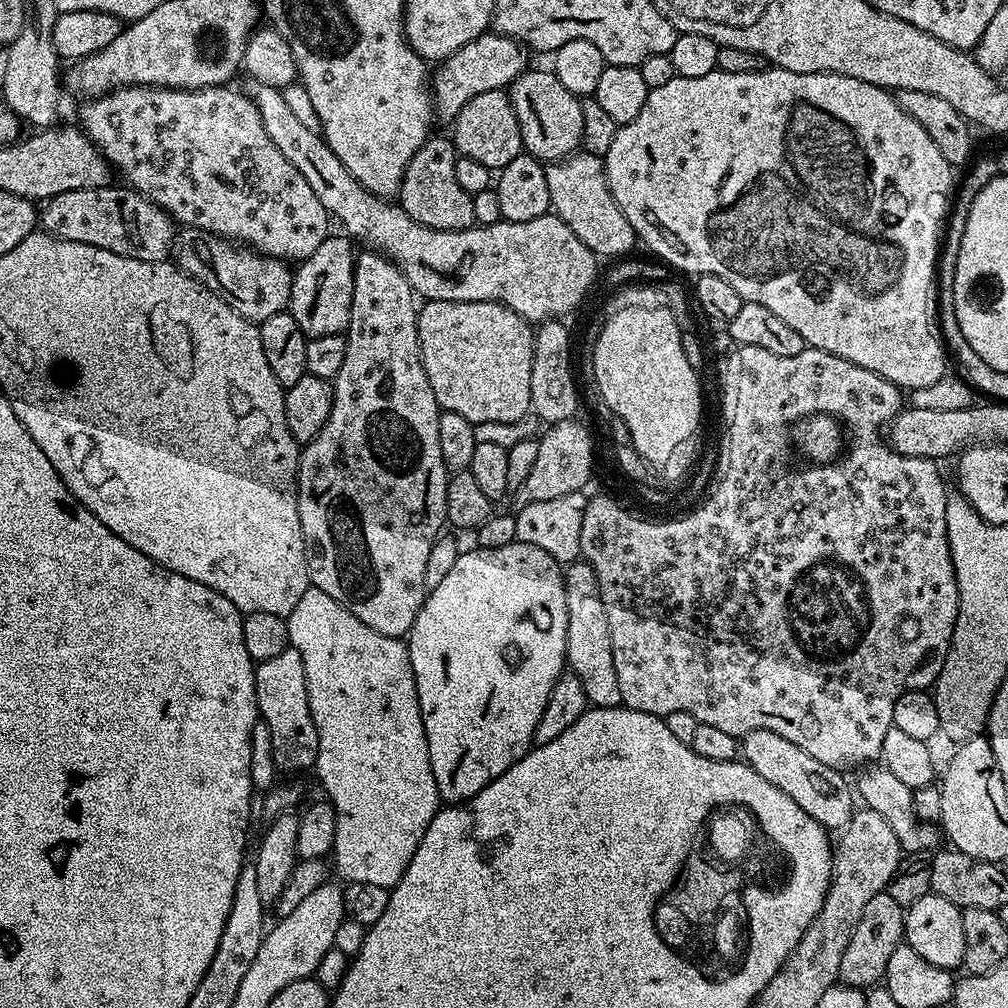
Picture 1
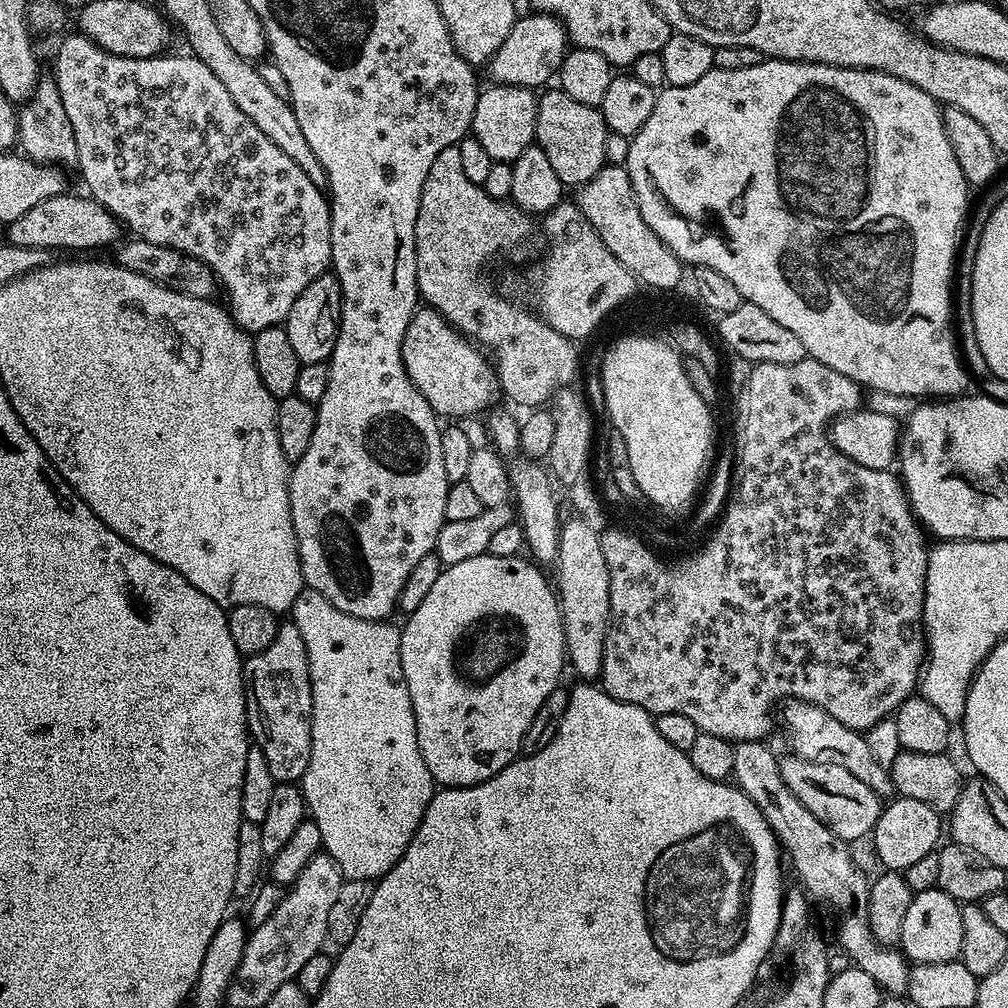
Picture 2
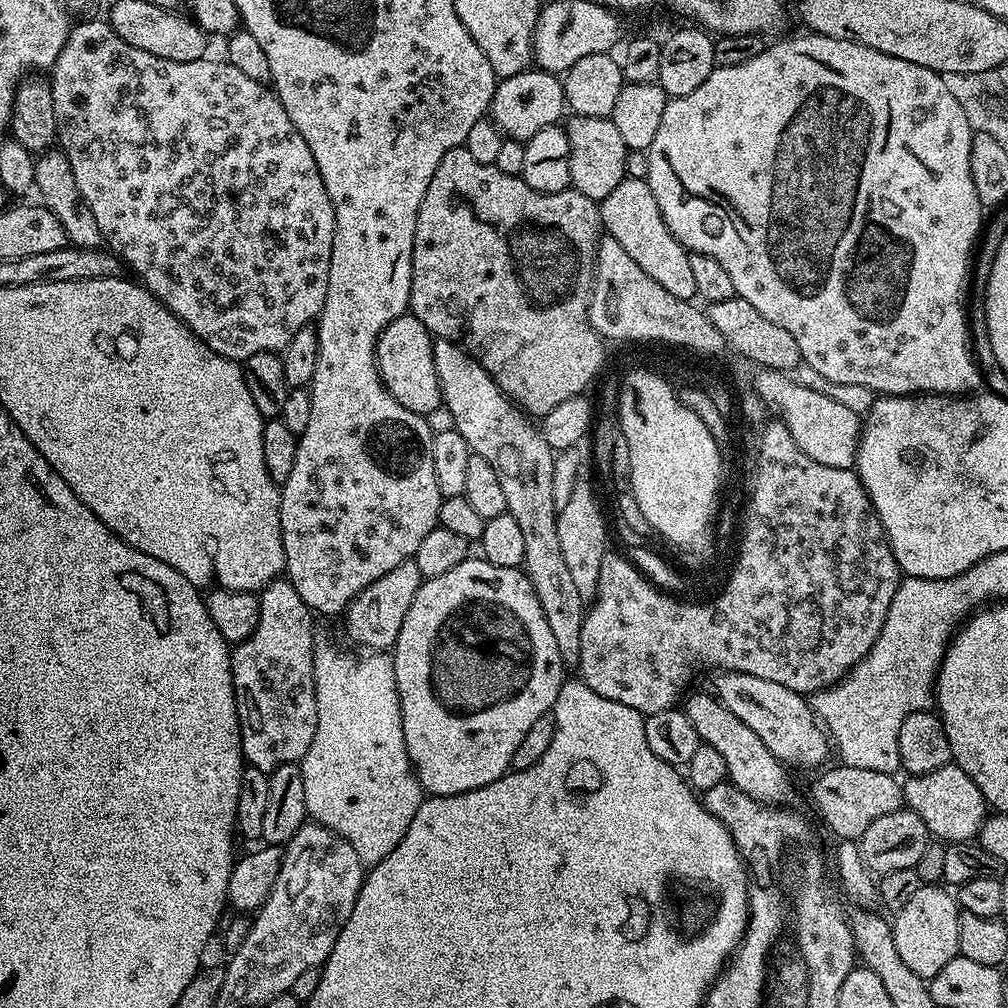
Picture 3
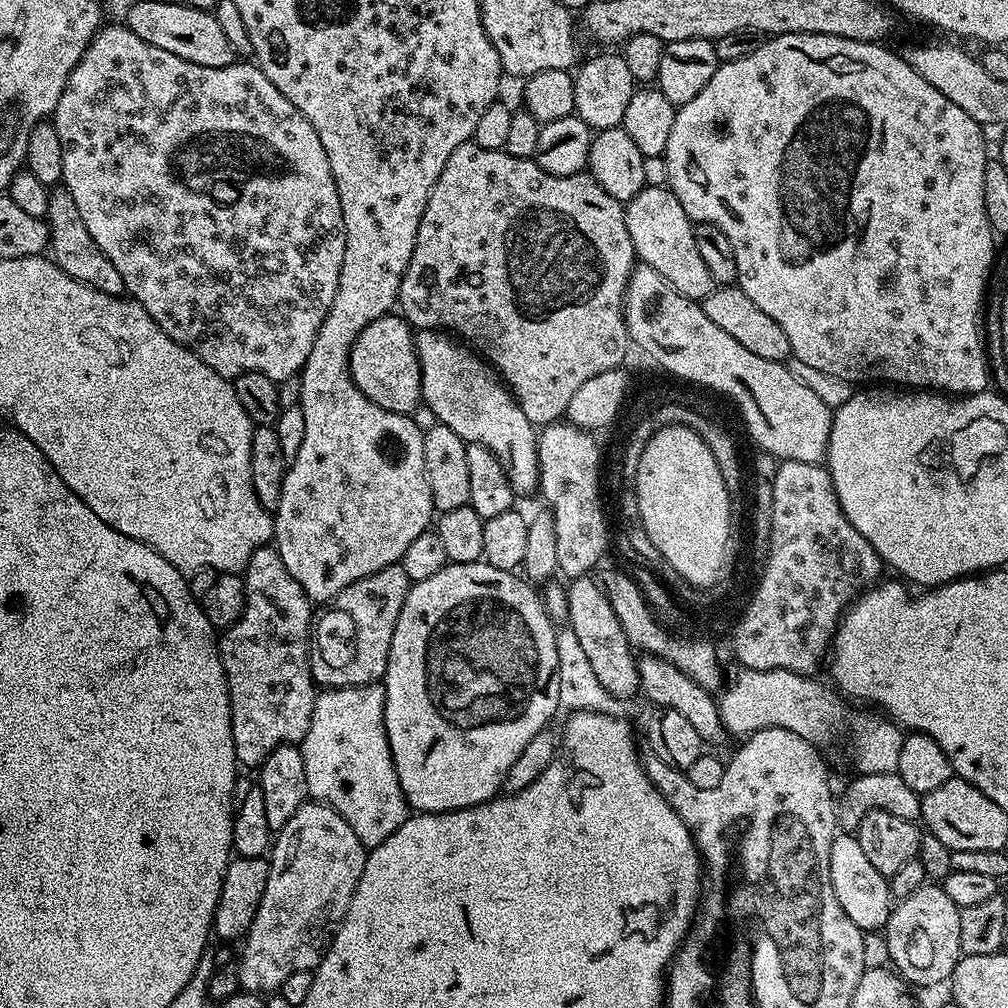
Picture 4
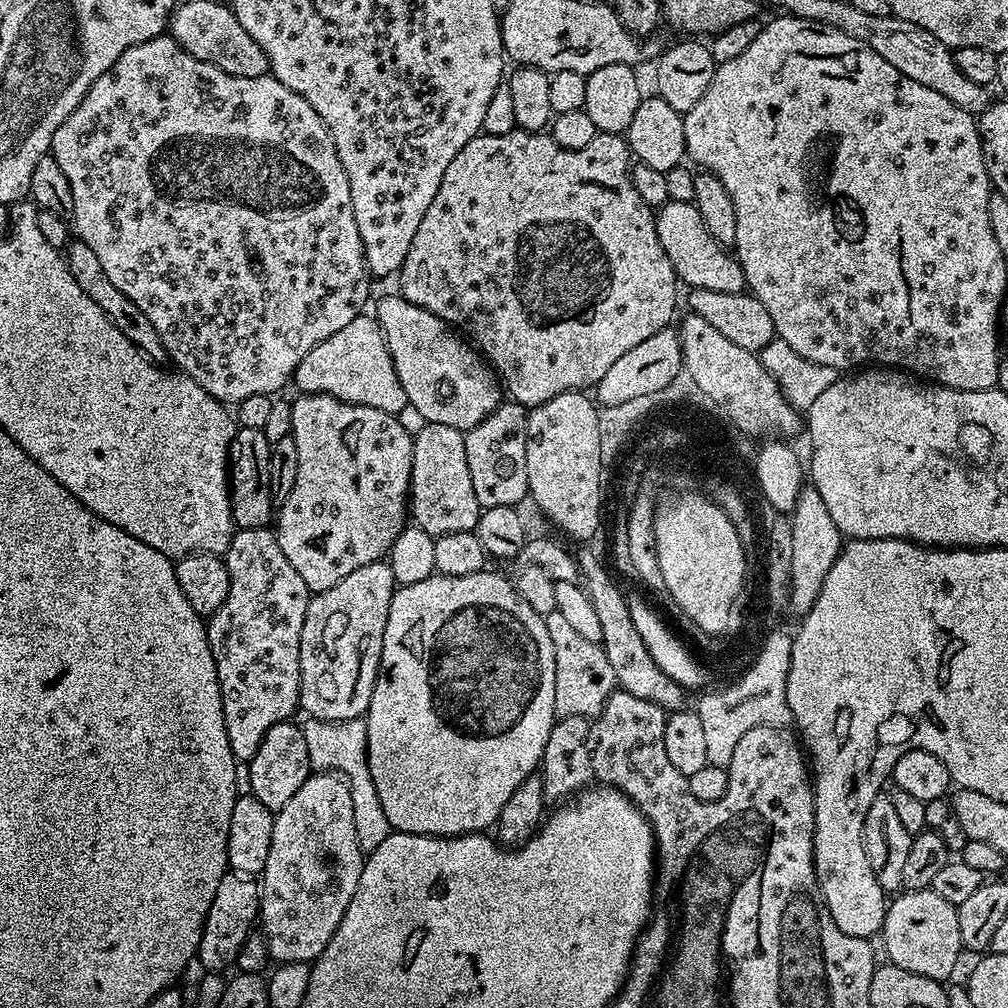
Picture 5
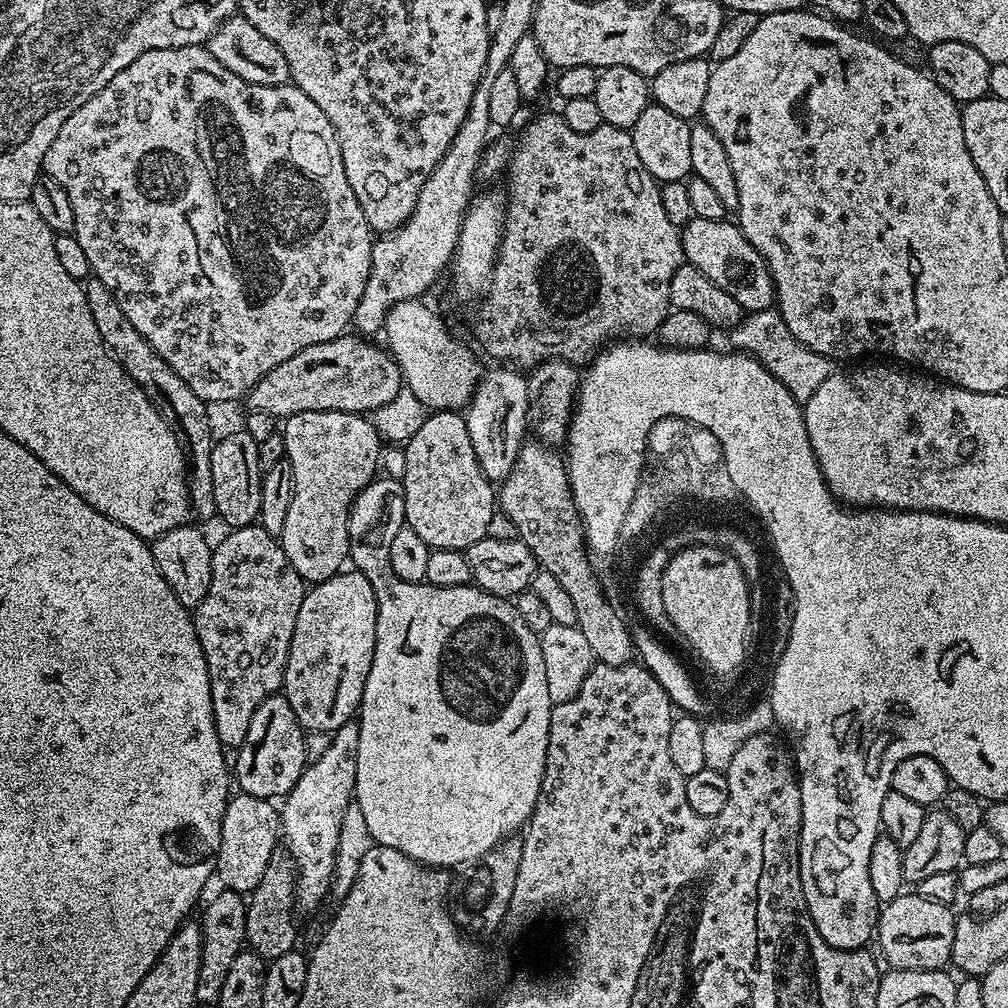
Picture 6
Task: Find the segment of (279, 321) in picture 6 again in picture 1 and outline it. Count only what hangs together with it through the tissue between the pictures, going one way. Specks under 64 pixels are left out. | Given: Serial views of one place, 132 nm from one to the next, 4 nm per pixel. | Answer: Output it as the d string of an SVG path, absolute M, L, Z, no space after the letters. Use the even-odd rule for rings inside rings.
M130 86L129 88L115 88L112 92L89 99L80 108L79 127L91 138L92 144L100 151L105 160L112 165L117 173L125 176L127 183L140 192L150 202L154 202L162 210L166 210L177 225L185 228L201 228L212 232L215 236L222 236L240 246L247 246L262 256L271 256L274 260L285 262L299 262L305 260L330 234L330 217L328 211L318 202L314 190L290 166L290 162L282 155L282 150L270 142L270 134L266 134L266 126L262 126L262 116L254 106L254 102L243 91L235 92L232 86L218 88L151 88L150 86Z

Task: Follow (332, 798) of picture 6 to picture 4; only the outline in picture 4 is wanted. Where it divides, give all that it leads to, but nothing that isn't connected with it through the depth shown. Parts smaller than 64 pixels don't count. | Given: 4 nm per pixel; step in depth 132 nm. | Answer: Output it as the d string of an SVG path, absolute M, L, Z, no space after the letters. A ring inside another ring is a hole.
M306 802L293 818L280 828L273 839L268 856L268 877L262 902L247 936L242 941L244 953L238 956L240 986L243 991L272 994L290 978L290 974L312 972L320 965L320 957L331 941L334 929L350 906L350 898L362 878L367 849L340 814L327 804Z

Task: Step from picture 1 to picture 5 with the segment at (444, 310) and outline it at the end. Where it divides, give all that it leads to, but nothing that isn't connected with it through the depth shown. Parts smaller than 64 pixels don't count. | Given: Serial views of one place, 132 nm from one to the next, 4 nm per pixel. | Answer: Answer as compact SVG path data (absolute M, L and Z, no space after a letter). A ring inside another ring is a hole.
M361 314L342 326L342 330L330 334L326 342L318 342L302 362L298 362L294 384L304 394L332 396L342 404L370 406L375 412L399 414L409 407L406 390L398 382L398 370L394 370L392 355L375 315Z

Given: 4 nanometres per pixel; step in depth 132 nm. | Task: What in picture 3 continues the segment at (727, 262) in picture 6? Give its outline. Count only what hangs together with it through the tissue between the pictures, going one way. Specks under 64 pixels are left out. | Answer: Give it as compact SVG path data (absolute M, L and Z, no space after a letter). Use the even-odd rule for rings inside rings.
M626 178L622 182L618 182L618 186L614 186L614 190L610 190L610 194L606 194L606 198L599 201L599 206L603 231L612 236L614 242L618 242L618 246L622 246L622 250L626 250L626 254L630 254L630 258L634 258L634 262L638 262L638 266L642 266L642 270L646 274L650 274L650 278L654 278L654 282L658 282L658 286L670 290L670 294L674 294L674 298L679 300L691 301L696 296L694 273L690 267L690 253L687 248L680 245L678 238L674 238L674 234L666 226L666 222L662 218L662 210L658 210L658 202L654 198L647 180Z

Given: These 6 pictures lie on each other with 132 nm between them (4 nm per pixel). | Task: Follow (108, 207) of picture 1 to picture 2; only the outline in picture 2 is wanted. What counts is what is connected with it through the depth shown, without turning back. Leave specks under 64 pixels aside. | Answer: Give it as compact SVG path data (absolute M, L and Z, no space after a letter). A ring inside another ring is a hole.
M61 194L54 198L46 198L46 202L38 202L38 206L30 206L22 218L14 218L7 225L7 243L31 248L65 248L68 254L84 254L87 248L104 248L115 245L122 236L122 225L110 210L106 210L87 194L68 196Z

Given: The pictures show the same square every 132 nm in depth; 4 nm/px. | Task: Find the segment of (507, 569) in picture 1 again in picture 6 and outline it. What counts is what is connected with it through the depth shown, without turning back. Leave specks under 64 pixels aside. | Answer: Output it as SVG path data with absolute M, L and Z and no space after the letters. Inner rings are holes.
M356 540L350 544L351 559L353 556L354 559L360 560L367 552L372 552L368 560L358 564L358 570L368 579L370 586L374 586L378 602L374 662L370 666L370 674L362 690L358 713L360 733L354 802L366 817L366 826L375 843L390 846L406 854L411 860L417 860L430 868L453 870L452 868L458 867L459 864L471 865L479 861L495 844L499 844L507 836L519 833L532 817L532 811L538 802L538 790L542 786L542 774L546 766L553 705L546 684L546 665L543 662L540 636L530 630L530 626L526 626L526 621L522 614L518 614L511 599L490 594L477 588L475 583L466 586L434 586L427 582L406 582L394 574L387 555L380 553L379 556L376 553L379 548L381 551L382 544L376 540Z

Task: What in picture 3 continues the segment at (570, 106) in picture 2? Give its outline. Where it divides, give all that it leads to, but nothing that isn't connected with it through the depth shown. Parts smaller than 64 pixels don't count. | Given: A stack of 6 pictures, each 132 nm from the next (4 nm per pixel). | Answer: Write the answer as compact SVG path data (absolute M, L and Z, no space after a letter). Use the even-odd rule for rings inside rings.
M577 116L571 117L572 121L566 124L568 141L570 142L570 178L571 187L577 192L586 194L586 198L601 201L618 186L618 182L626 179L626 162L630 149L626 142L618 135L614 122L606 116Z

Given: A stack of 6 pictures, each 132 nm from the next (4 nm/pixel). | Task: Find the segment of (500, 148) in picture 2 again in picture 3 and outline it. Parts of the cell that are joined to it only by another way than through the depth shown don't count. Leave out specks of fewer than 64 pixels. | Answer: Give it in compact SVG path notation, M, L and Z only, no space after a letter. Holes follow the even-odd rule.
M539 70L519 72L513 76L505 76L497 83L490 101L490 118L505 137L526 142L538 134L538 130L546 130L546 126L560 124L560 115L566 112L564 103L564 86L559 75Z

